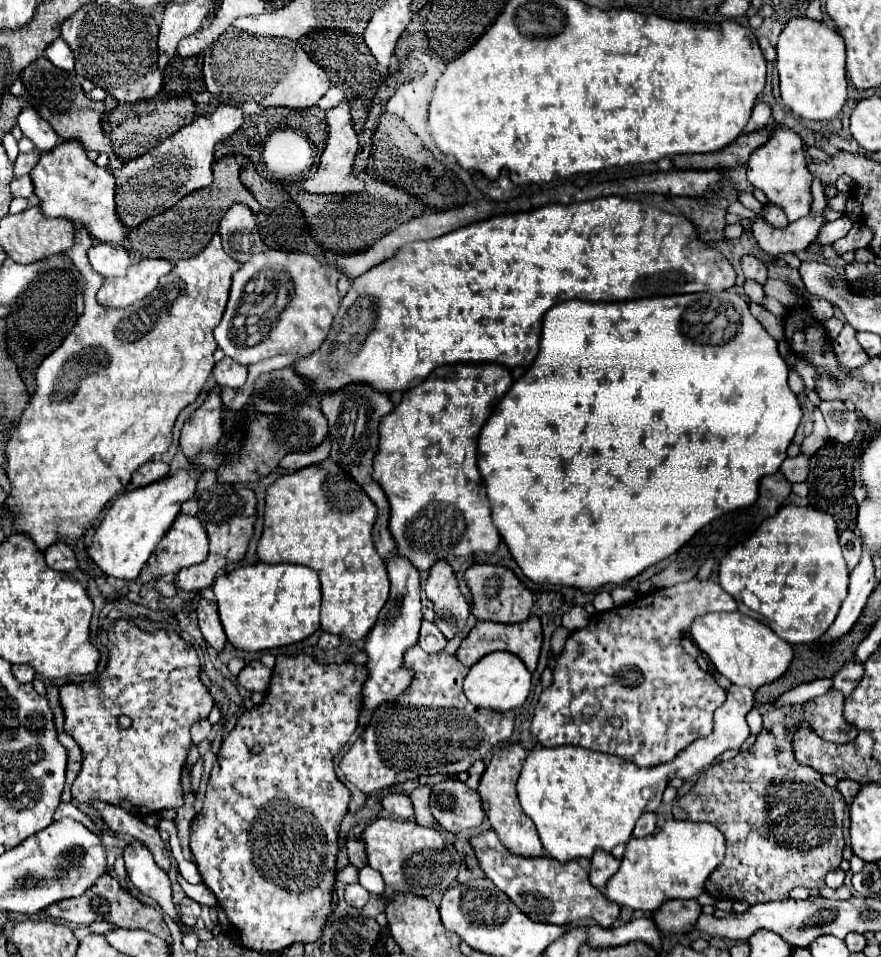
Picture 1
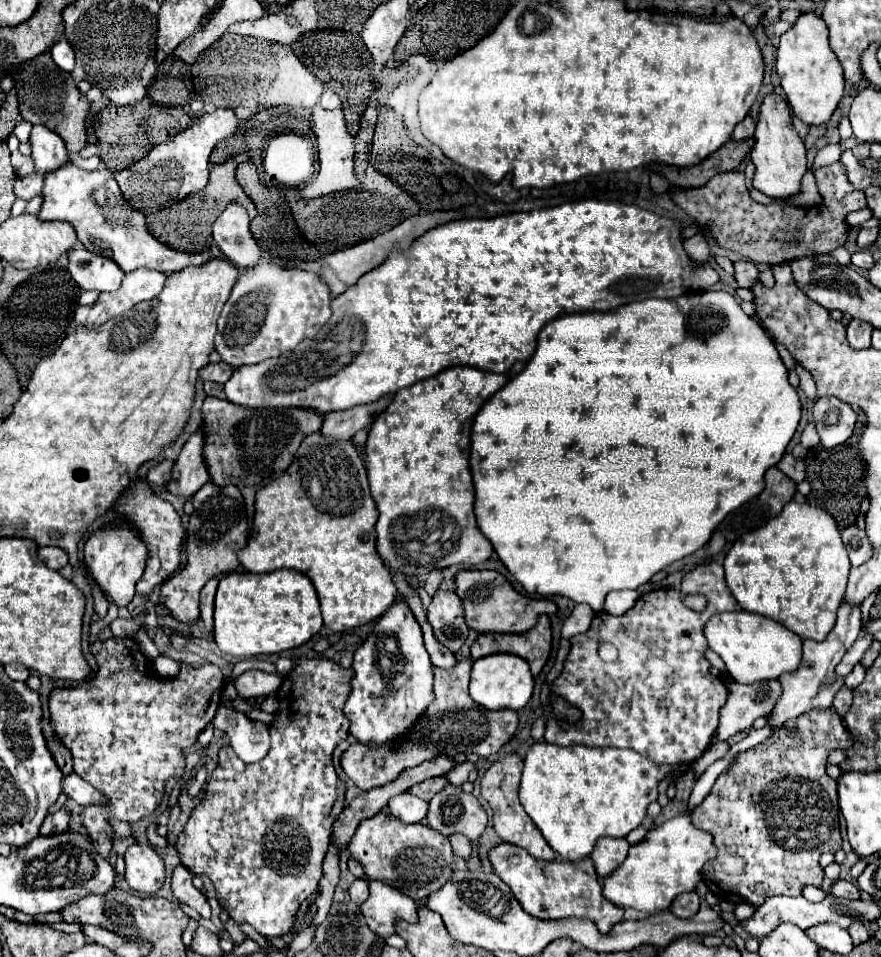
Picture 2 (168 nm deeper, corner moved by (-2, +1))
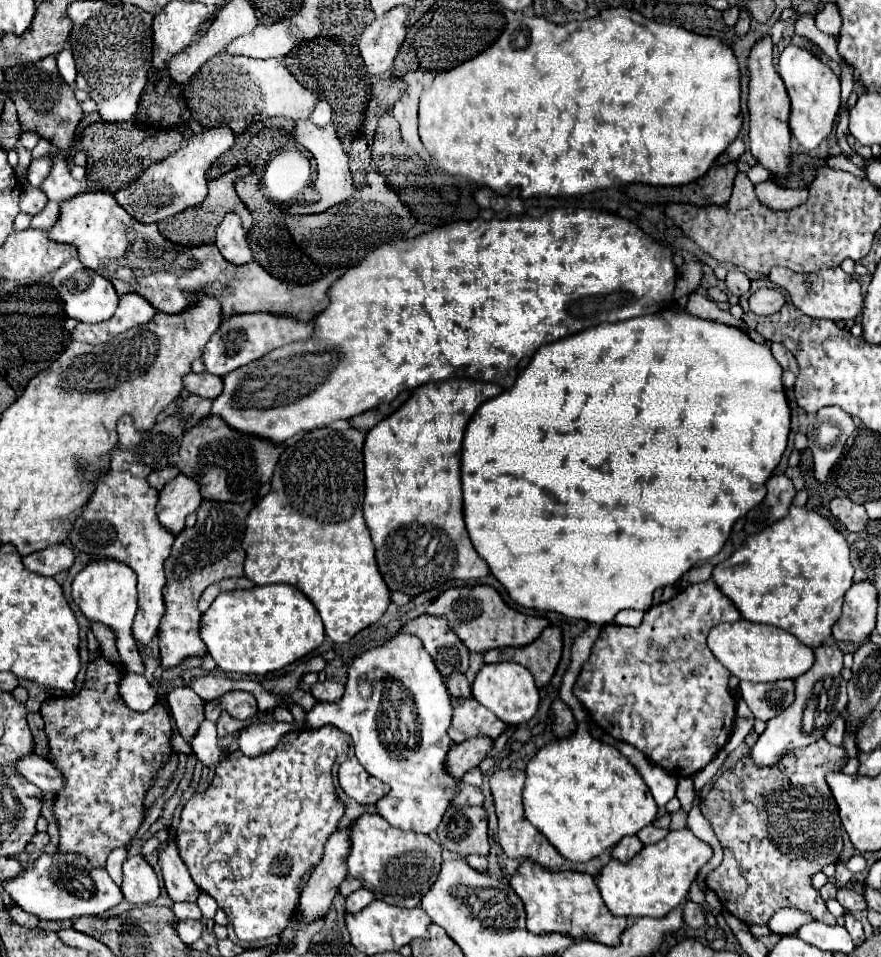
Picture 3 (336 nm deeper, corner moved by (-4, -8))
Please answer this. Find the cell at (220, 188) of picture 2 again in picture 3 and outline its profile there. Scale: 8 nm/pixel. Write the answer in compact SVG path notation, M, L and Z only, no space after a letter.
M227 172L215 180L209 182L209 194L207 198L197 204L197 206L191 206L187 208L185 212L179 212L175 216L171 216L169 220L161 220L159 222L159 232L161 236L165 236L169 242L177 244L177 246L203 246L203 244L213 244L213 236L215 236L215 230L217 230L217 224L221 224L221 220L225 218L225 214L229 212L235 212L237 216L241 216L243 220L243 228L249 230L251 228L251 212L247 210L247 206L241 202L241 198L237 196L235 192L235 174L233 172Z

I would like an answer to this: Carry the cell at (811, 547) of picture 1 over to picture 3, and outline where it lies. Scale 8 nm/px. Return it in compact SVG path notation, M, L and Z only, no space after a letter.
M791 506L785 518L747 538L747 542L731 558L717 564L713 570L713 580L737 606L745 620L783 628L805 646L817 648L831 638L831 628L841 616L843 596L853 584L853 566L849 562L849 544L827 518L813 510Z

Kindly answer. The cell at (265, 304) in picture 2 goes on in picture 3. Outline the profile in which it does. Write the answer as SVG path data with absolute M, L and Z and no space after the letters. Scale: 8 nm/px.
M253 312L253 314L233 314L225 318L219 326L219 330L211 336L211 340L205 346L203 362L207 372L225 376L245 364L251 364L265 354L269 354L275 348L281 348L291 342L307 340L313 334L313 322L301 322L293 316L281 316L273 312Z

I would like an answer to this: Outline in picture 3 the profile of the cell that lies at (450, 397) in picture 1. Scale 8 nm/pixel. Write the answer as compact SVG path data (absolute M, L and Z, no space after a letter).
M443 380L417 388L409 400L391 416L381 420L367 432L365 456L365 502L363 514L375 544L377 566L389 590L401 590L417 596L425 590L437 588L449 580L477 580L489 574L487 562L473 548L465 520L463 520L463 490L461 490L461 444L465 428L475 410L493 396L503 392L497 384L483 384L477 380Z

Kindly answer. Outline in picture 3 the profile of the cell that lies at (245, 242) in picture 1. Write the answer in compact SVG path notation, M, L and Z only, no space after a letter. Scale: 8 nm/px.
M227 214L217 228L217 248L223 258L231 264L247 264L253 262L253 250L249 246L247 232L241 228L241 220L235 214Z

